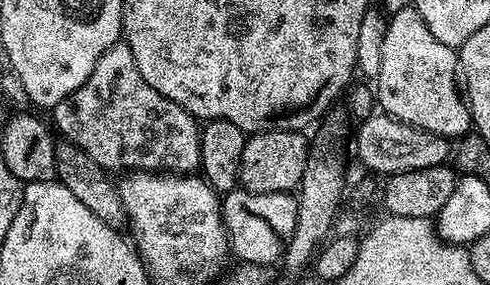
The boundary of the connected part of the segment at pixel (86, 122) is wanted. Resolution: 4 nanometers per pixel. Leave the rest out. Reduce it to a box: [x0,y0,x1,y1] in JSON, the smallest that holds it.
[52,42,200,174]

